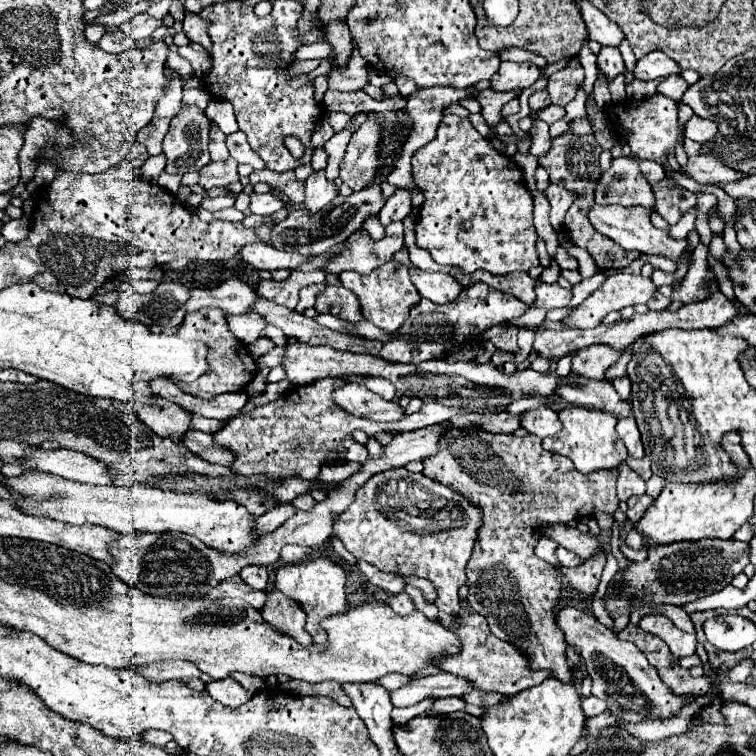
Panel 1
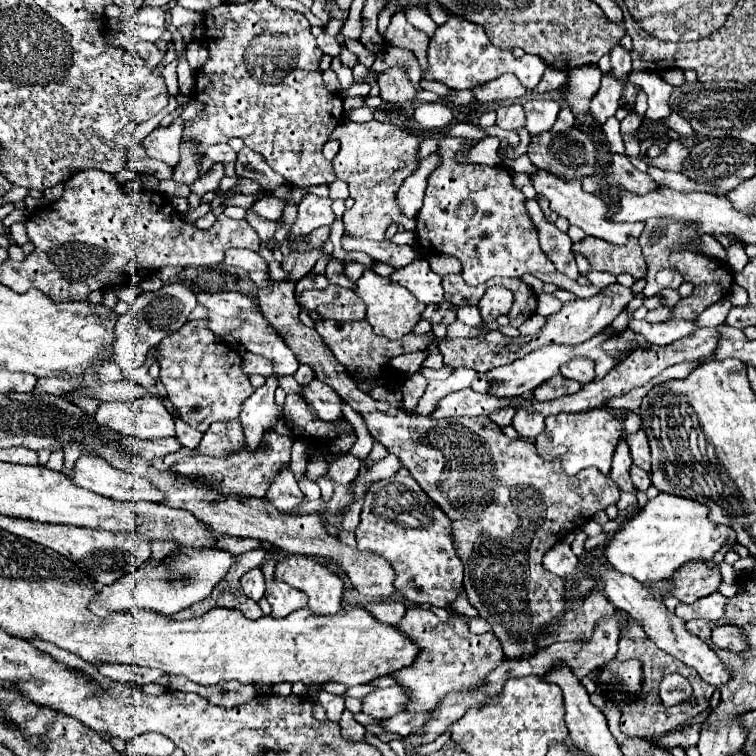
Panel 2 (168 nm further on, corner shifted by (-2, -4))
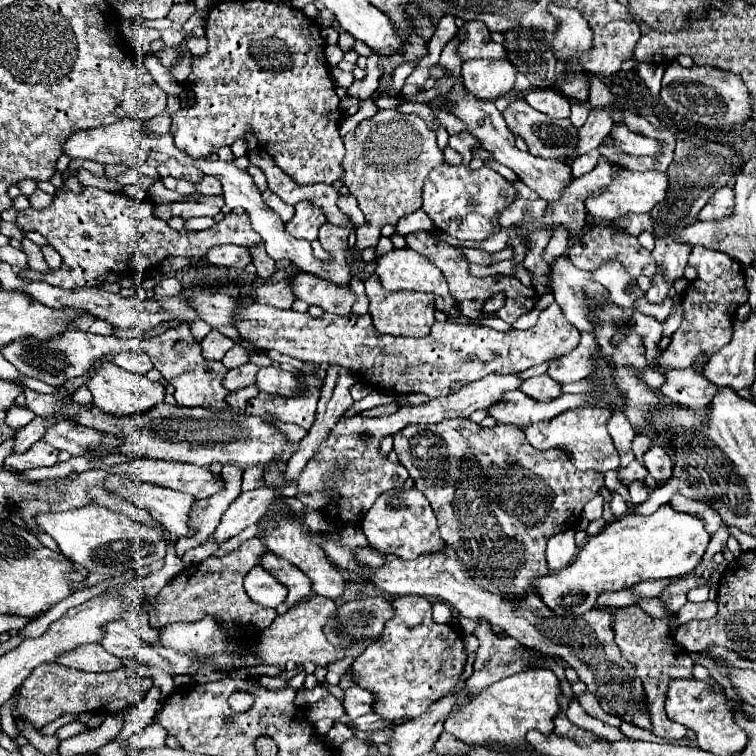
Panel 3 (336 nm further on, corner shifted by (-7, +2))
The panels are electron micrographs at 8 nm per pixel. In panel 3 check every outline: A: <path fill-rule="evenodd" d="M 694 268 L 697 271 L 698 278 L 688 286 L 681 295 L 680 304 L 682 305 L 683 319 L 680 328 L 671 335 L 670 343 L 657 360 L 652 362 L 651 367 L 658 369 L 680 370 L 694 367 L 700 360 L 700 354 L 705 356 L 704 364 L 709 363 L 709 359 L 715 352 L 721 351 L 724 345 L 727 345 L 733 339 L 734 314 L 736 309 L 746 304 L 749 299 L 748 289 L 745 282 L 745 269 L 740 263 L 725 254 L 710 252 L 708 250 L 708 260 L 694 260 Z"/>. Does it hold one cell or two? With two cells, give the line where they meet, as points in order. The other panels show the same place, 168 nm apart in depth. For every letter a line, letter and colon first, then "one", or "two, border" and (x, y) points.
A: one

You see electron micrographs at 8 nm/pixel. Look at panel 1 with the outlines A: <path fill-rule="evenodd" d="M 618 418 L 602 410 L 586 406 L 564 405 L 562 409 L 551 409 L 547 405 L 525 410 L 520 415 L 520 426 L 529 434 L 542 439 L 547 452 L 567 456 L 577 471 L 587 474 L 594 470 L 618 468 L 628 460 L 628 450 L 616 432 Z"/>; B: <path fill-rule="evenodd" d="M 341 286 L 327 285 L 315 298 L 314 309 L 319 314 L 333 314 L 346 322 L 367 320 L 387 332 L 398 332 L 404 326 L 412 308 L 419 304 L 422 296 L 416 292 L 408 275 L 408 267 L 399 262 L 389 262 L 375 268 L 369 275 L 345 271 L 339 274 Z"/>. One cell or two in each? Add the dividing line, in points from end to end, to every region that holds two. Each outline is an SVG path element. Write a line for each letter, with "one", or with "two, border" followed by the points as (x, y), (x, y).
A: two, border (557, 409), (556, 416), (561, 428), (553, 435), (542, 439)
B: two, border (341, 285), (344, 285), (354, 293), (360, 304), (363, 318)

